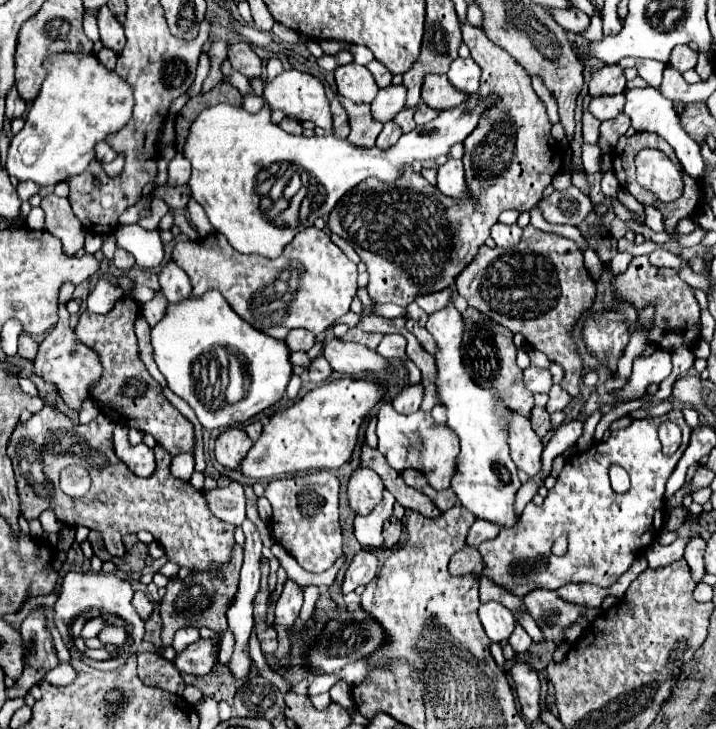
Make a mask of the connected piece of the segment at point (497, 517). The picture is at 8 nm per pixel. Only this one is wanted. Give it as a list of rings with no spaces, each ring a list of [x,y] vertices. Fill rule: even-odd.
[[[449,305],[427,319],[427,331],[435,337],[439,345],[437,357],[437,389],[439,403],[447,407],[447,425],[461,439],[461,453],[457,459],[457,473],[451,481],[451,489],[457,493],[463,507],[467,507],[477,519],[497,523],[505,529],[517,525],[519,515],[515,515],[515,495],[521,487],[517,477],[517,465],[509,455],[505,423],[497,415],[501,399],[491,391],[479,387],[463,369],[461,363],[461,337],[463,337],[461,313]]]

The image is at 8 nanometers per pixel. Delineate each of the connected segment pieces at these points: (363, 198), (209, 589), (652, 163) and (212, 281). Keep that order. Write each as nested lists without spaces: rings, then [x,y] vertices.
[[[465,23],[461,31],[463,31],[463,43],[469,47],[473,61],[481,67],[479,93],[485,95],[485,91],[497,91],[501,97],[497,107],[493,107],[481,119],[477,129],[467,137],[467,141],[463,141],[465,181],[475,201],[453,201],[449,197],[429,199],[429,181],[417,171],[407,169],[407,173],[403,173],[399,181],[385,183],[375,177],[361,181],[355,189],[351,189],[351,193],[345,193],[339,199],[339,205],[335,205],[335,209],[329,215],[329,229],[341,235],[367,265],[369,271],[367,291],[373,303],[377,305],[395,303],[407,307],[419,295],[427,295],[451,287],[457,275],[465,269],[465,265],[475,257],[479,247],[489,237],[489,231],[497,223],[501,211],[505,209],[529,211],[533,205],[541,201],[543,191],[547,189],[547,185],[551,185],[553,175],[563,167],[563,153],[551,137],[553,125],[545,113],[543,101],[537,97],[537,93],[531,87],[531,79],[527,71],[507,51],[487,41],[483,29]]]
[[[235,545],[231,553],[231,561],[223,565],[223,577],[207,577],[207,573],[191,573],[185,579],[171,579],[167,585],[167,593],[161,601],[161,619],[163,633],[161,639],[165,645],[171,645],[171,639],[181,627],[209,627],[215,633],[223,633],[227,629],[227,609],[237,593],[239,569],[243,563],[243,547]]]
[[[641,149],[635,157],[637,183],[651,191],[659,201],[675,201],[683,195],[681,171],[657,149]]]
[[[315,227],[299,231],[295,235],[295,241],[291,241],[291,245],[287,245],[287,249],[283,249],[283,255],[277,259],[243,255],[235,251],[221,233],[213,233],[197,241],[179,241],[173,247],[173,261],[189,275],[195,297],[201,297],[209,289],[217,289],[241,319],[275,339],[285,339],[287,333],[297,327],[321,335],[329,329],[329,325],[333,325],[339,317],[343,317],[349,311],[349,305],[359,287],[357,265],[347,259],[347,255],[329,239],[325,231],[319,231]]]

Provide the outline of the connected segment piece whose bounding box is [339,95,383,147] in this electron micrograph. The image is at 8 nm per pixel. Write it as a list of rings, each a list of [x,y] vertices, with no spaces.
[[[339,95],[339,101],[349,115],[351,135],[347,137],[347,141],[351,141],[351,145],[355,145],[355,147],[373,147],[377,135],[381,133],[383,123],[379,123],[371,117],[369,105],[357,105],[349,99],[343,99],[341,95]]]

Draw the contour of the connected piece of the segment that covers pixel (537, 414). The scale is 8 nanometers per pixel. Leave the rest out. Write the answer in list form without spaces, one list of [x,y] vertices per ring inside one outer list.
[[[534,406],[532,410],[531,425],[533,430],[541,438],[553,428],[550,416],[551,415],[547,413],[546,407]]]

